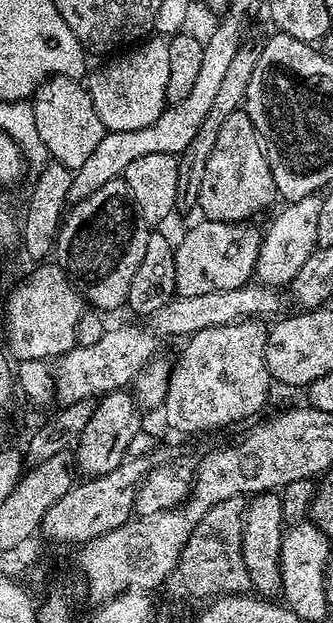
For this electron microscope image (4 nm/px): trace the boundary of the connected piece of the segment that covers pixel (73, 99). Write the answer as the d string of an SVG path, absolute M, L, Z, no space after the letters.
M51 75L32 96L36 115L36 131L46 147L47 156L53 162L71 169L84 165L84 161L96 150L96 145L108 130L96 113L92 97L87 88L77 79L63 75Z

